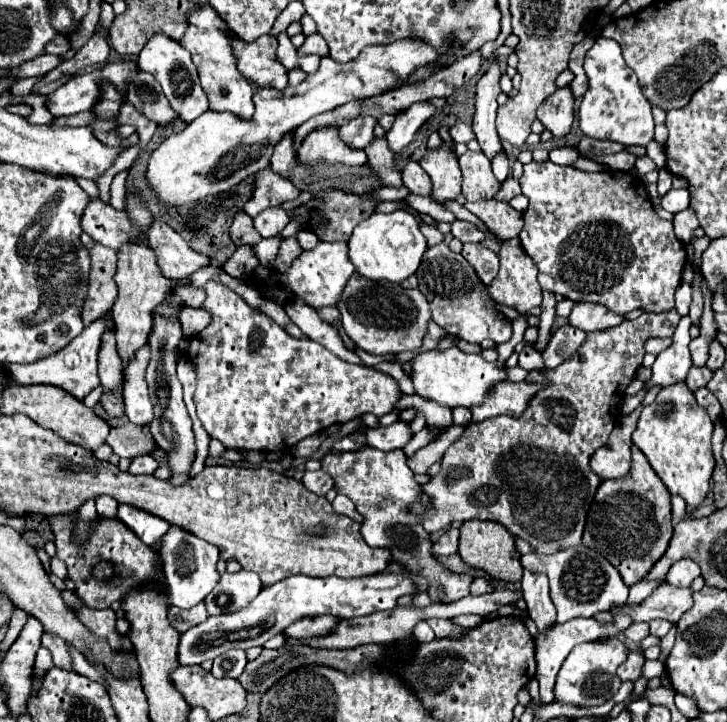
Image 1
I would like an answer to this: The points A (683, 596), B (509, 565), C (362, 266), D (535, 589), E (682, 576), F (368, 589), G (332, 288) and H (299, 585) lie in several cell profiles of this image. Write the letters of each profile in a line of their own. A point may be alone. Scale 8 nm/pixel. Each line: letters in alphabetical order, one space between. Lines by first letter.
A
B
C
D
E
F H
G

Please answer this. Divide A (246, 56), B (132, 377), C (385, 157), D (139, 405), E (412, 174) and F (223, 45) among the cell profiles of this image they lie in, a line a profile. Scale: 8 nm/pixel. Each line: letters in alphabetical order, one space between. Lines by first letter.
A
B D
C
E
F

